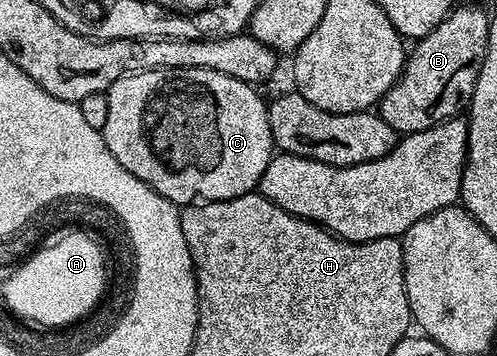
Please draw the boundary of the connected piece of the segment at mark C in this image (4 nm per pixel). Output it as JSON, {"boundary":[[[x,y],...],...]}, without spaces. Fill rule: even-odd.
{"boundary":[[[153,68],[147,72],[137,72],[112,82],[112,86],[106,89],[108,118],[100,131],[108,150],[112,150],[112,158],[116,158],[116,162],[120,162],[120,166],[124,166],[124,170],[136,174],[136,178],[140,178],[140,182],[144,182],[149,188],[156,190],[156,194],[168,198],[176,205],[189,206],[195,202],[236,198],[257,189],[264,170],[268,170],[270,157],[275,155],[276,152],[272,130],[266,117],[268,104],[265,99],[262,101],[262,96],[258,91],[259,89],[255,85],[245,84],[240,78],[232,78],[228,74],[220,74],[216,70],[204,70],[203,68]]]}

